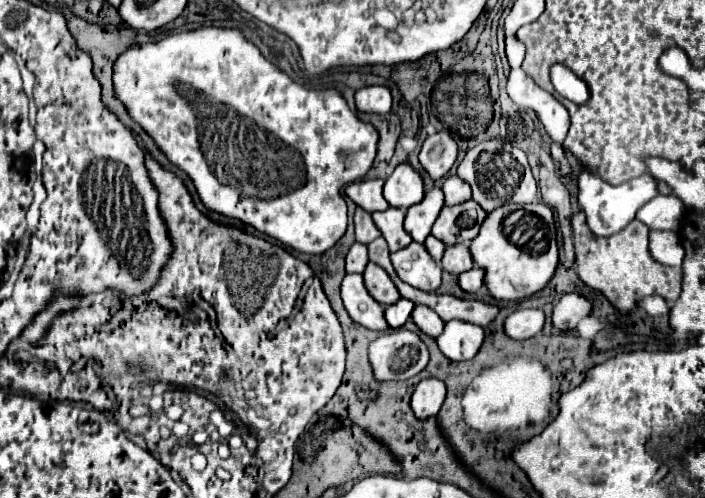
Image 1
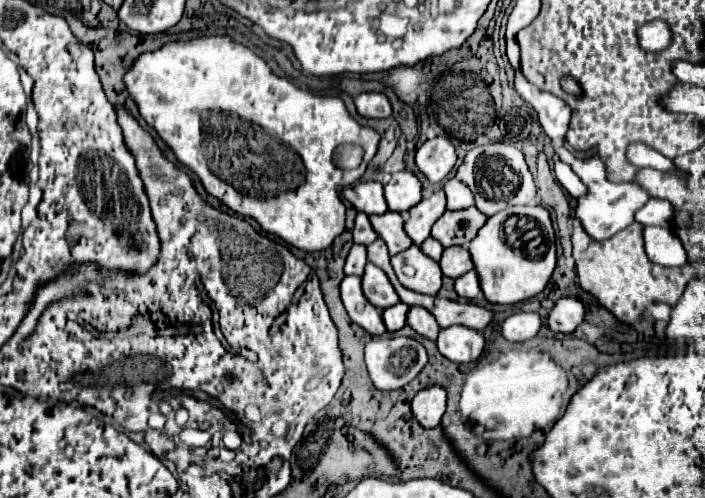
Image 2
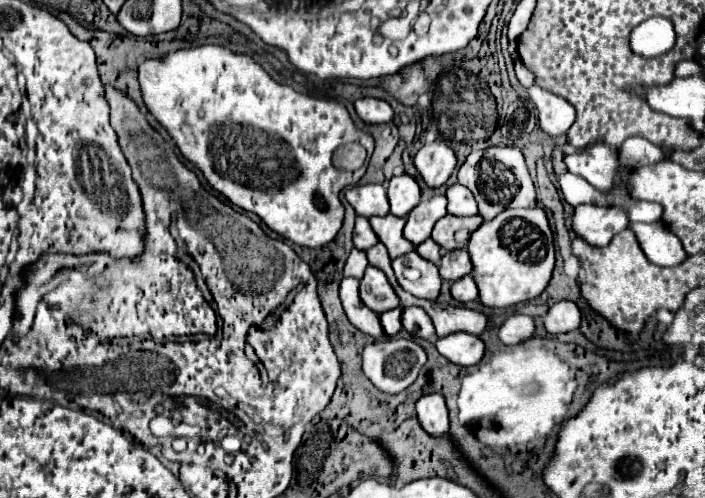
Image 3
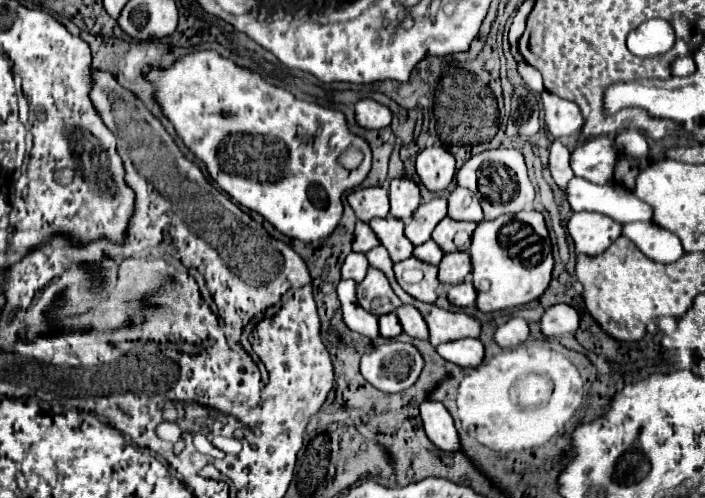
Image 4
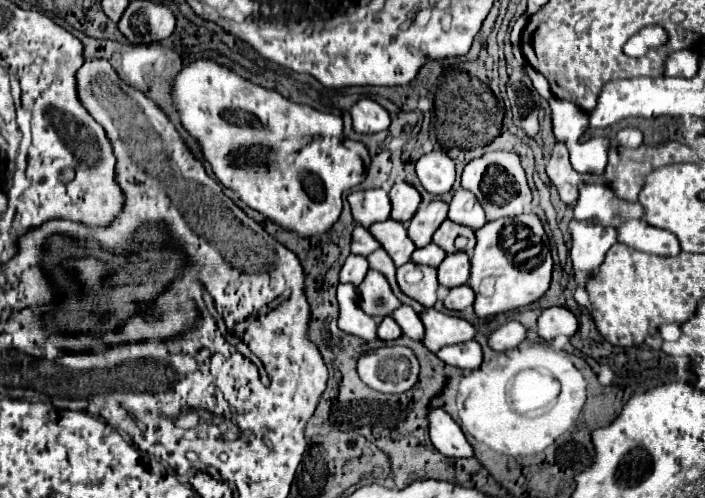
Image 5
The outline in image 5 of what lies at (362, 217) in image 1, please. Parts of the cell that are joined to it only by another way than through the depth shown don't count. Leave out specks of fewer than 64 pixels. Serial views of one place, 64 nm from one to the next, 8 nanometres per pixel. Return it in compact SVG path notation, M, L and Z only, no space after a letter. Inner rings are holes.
M358 224L352 232L352 252L360 254L360 256L368 256L376 248L380 248L380 244L374 240L374 236L368 232L368 228Z

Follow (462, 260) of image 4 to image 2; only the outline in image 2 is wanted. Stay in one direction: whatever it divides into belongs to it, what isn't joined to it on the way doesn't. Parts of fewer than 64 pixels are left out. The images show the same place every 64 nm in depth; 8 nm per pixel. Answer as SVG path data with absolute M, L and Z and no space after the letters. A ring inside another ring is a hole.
M452 246L446 248L442 258L440 258L440 268L444 276L450 278L458 278L462 274L466 274L468 270L474 268L474 262L470 258L470 252L464 246Z

